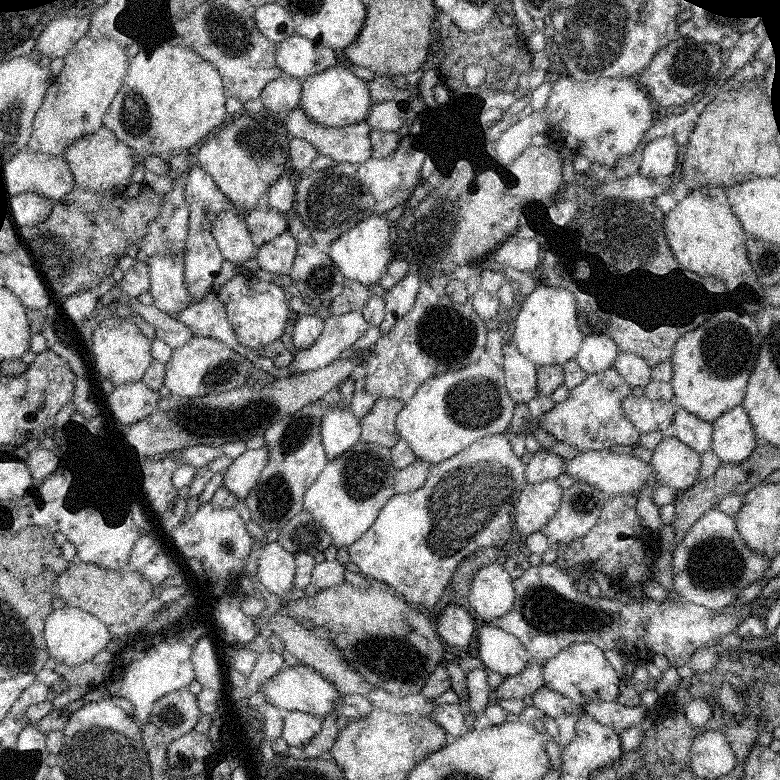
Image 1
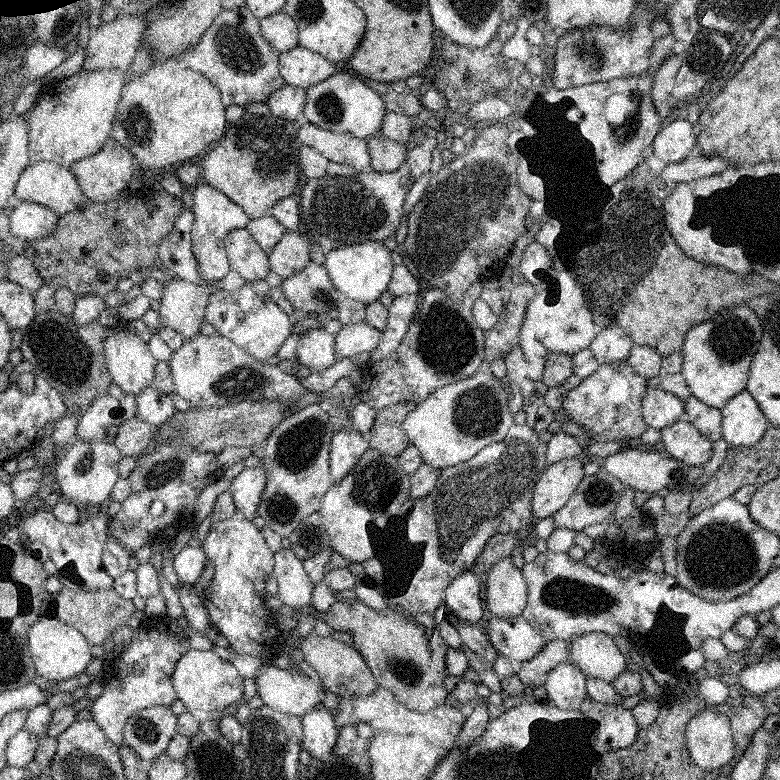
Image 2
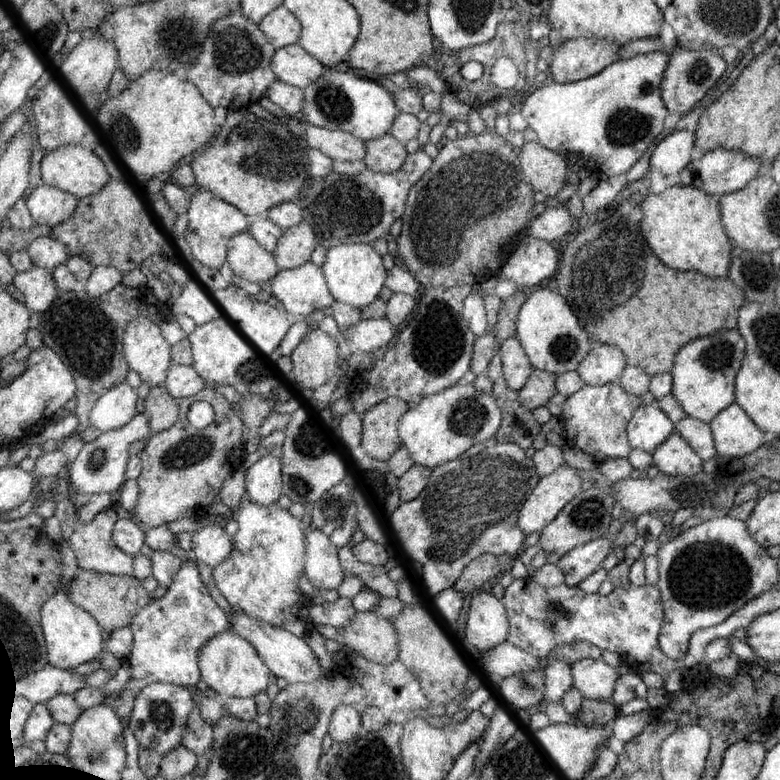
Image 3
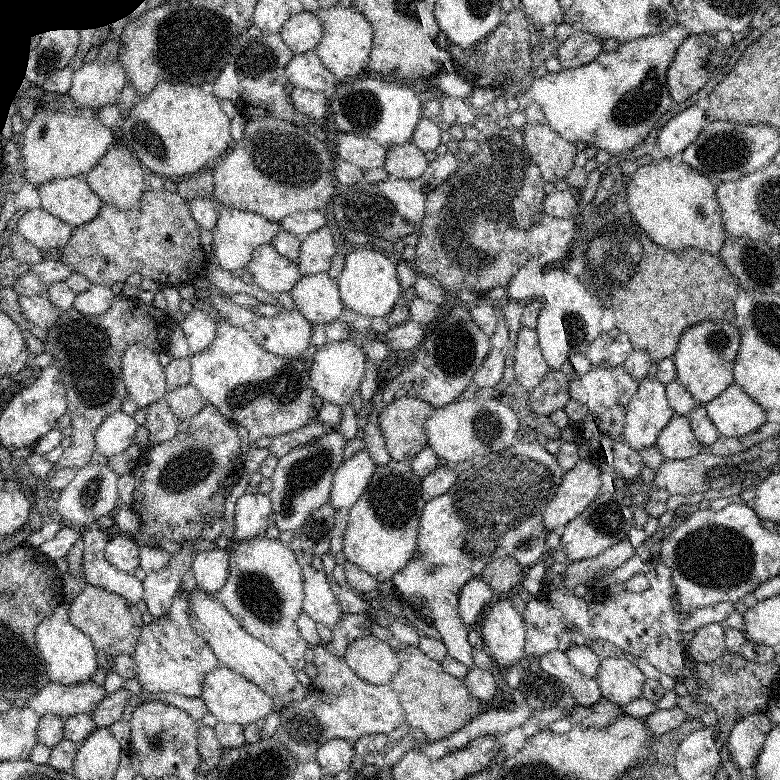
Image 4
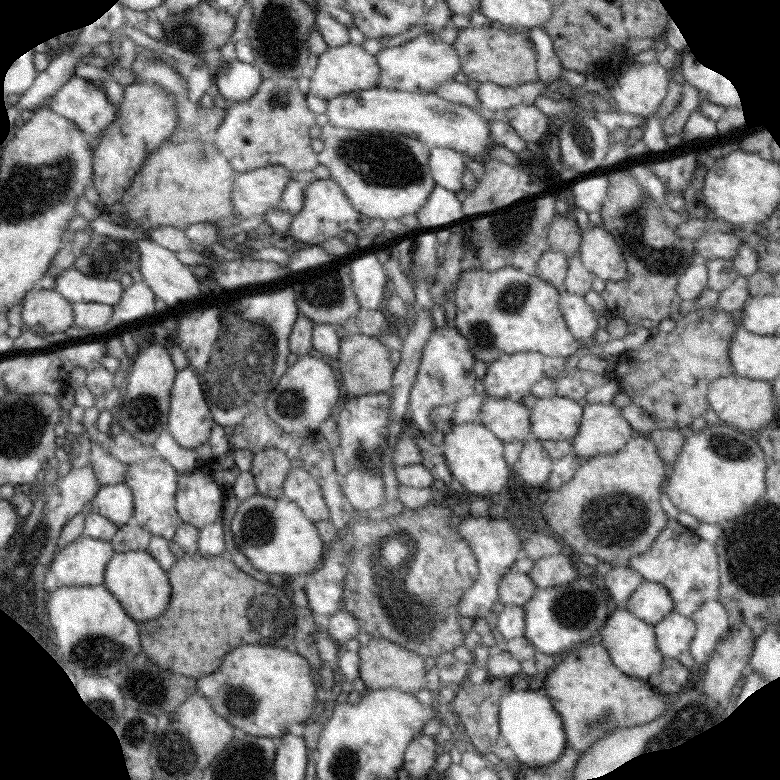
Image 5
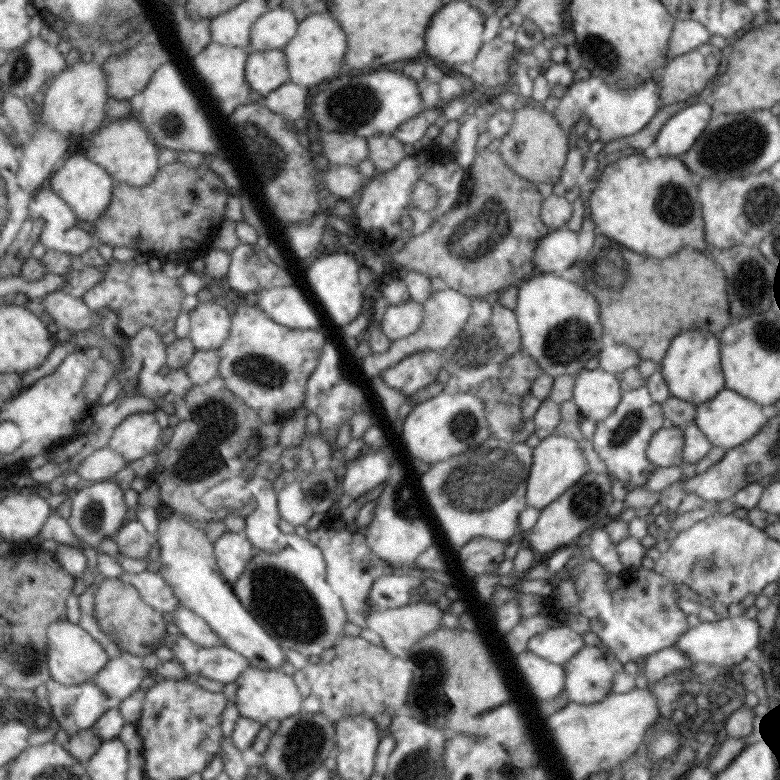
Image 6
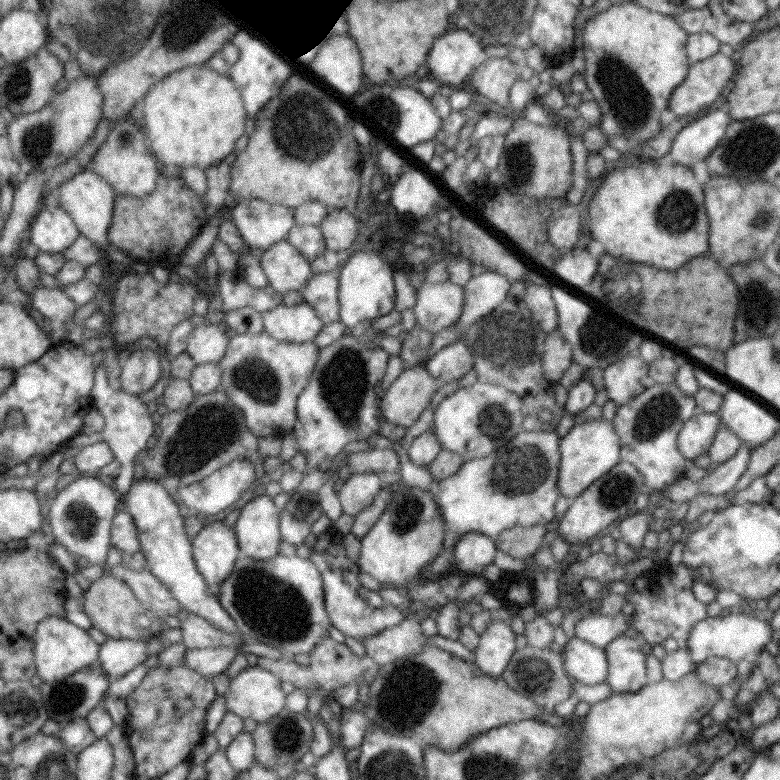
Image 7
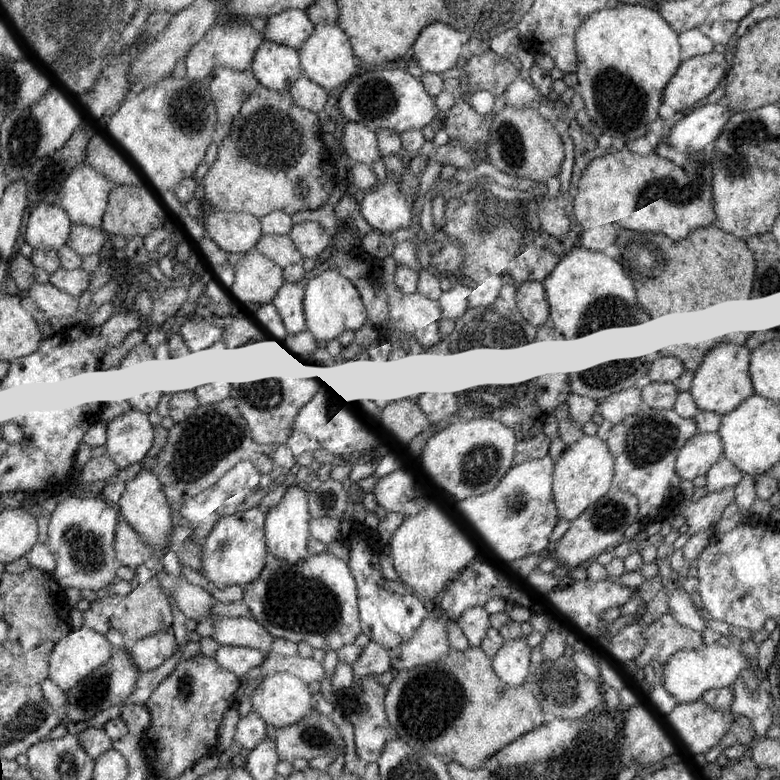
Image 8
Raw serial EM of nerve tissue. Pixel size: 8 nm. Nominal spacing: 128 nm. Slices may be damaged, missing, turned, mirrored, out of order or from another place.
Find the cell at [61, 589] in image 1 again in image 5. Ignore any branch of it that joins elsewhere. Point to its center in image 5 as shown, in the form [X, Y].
[508, 59]

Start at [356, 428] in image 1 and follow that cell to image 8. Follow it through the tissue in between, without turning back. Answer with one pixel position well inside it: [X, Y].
[397, 493]

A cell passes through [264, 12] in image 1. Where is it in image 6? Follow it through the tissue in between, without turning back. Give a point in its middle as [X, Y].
[274, 31]

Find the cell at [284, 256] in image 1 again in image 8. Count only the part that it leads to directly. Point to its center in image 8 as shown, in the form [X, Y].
[311, 238]

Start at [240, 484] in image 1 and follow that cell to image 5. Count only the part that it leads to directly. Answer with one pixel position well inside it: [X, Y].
[440, 211]

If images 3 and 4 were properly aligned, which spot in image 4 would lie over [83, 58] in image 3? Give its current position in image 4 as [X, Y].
[105, 58]

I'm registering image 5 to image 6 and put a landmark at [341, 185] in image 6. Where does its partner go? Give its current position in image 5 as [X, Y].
[525, 542]

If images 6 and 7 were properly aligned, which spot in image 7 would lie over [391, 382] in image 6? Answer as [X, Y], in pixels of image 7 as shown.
[425, 370]

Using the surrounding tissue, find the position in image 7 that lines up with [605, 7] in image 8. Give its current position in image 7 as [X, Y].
[618, 13]

